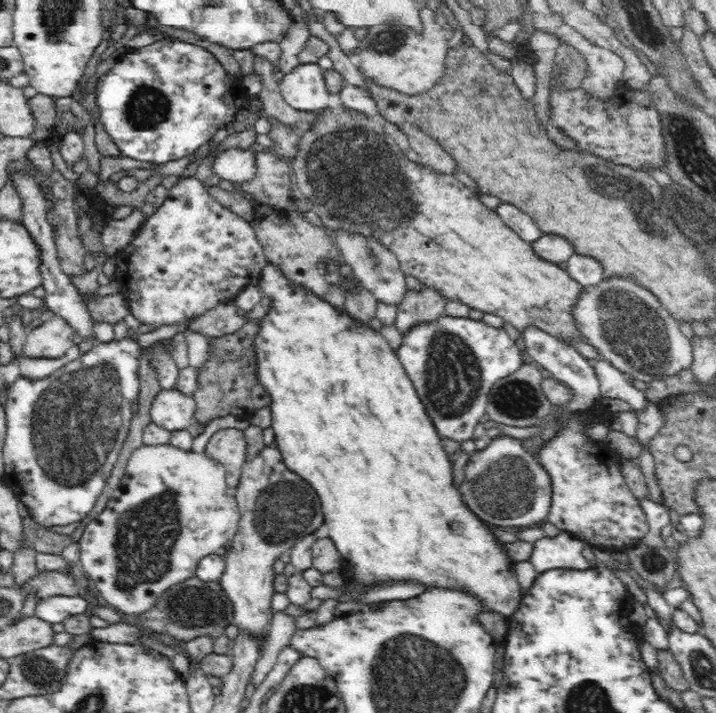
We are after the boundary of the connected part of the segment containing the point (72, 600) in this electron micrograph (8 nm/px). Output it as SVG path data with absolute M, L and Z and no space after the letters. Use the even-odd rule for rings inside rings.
M79 595L48 597L46 600L39 602L36 607L36 616L54 624L64 621L66 617L84 613L86 608L88 608L86 600Z

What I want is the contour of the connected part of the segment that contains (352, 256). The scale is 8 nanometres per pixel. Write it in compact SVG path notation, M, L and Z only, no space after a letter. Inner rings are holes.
M339 234L334 240L342 257L342 264L350 269L350 272L356 274L372 296L376 297L377 301L382 301L386 304L394 304L396 306L402 304L403 298L407 294L405 274L399 269L397 258L385 248L384 245L372 238L365 238L362 234Z

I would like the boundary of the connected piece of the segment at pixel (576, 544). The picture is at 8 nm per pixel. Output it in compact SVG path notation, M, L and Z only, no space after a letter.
M560 531L554 538L542 536L536 539L527 561L533 564L537 574L552 570L553 567L572 567L576 570L596 568L597 560L590 562L582 555L584 546L587 543Z

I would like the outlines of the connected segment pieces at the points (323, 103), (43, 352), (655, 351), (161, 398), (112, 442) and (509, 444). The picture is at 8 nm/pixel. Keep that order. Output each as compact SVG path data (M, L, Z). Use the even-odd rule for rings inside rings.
M299 63L290 72L279 74L278 81L281 96L293 109L317 112L331 106L332 93L318 63Z
M49 315L37 328L29 329L25 336L23 354L30 358L55 360L63 357L74 346L75 331L66 319Z
M621 276L602 280L596 286L584 288L573 311L581 332L587 336L586 341L602 358L634 379L658 383L666 376L691 368L690 340L682 334L672 313L662 308L656 296L640 288L640 284L623 280Z
M175 388L160 389L151 403L151 422L171 432L182 430L194 422L195 409L196 402L192 396Z
M128 330L125 340L101 343L95 341L82 348L82 353L72 362L58 367L46 378L35 381L25 380L21 376L7 390L4 404L5 438L2 446L5 466L4 482L28 508L29 516L42 526L68 526L74 522L87 521L95 512L94 506L104 486L108 486L108 478L112 478L112 470L116 470L116 462L120 462L120 454L124 454L124 442L128 442L128 432L132 430L132 422L136 422L136 402L140 402L140 365L143 362L144 338L140 338L138 330Z
M500 434L492 439L484 449L470 454L465 471L466 478L460 484L460 494L464 494L464 502L468 502L468 508L476 516L484 518L490 524L496 524L495 527L530 527L536 523L542 523L542 520L548 516L550 502L548 475L542 466L537 464L532 456L529 456L528 450L524 448L520 439Z

